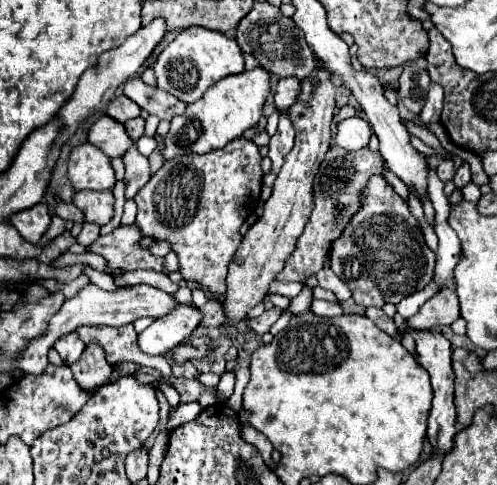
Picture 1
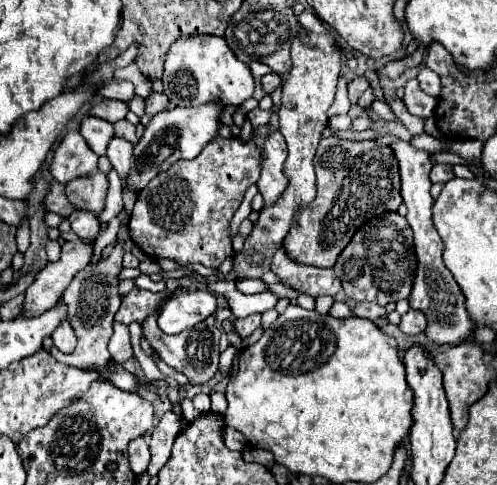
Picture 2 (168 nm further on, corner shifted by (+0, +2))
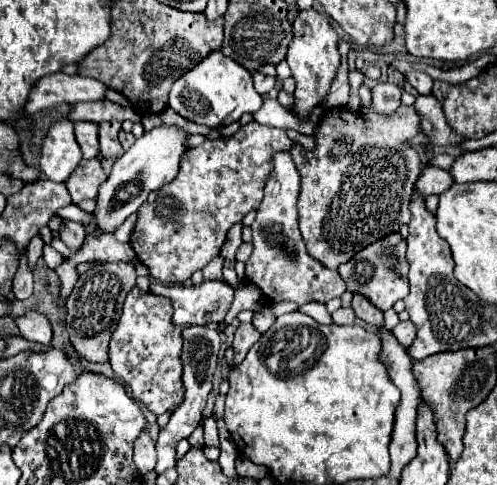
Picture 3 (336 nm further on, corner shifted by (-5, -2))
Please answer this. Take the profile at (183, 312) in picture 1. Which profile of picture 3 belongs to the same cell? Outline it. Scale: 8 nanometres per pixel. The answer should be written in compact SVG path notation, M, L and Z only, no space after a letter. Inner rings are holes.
M223 279L203 281L199 285L163 285L153 281L151 291L171 299L175 307L175 325L219 323L233 303L233 287Z

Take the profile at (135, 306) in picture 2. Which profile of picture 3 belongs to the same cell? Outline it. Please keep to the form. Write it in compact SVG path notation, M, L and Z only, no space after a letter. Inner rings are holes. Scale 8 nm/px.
M133 287L123 303L123 313L109 343L109 363L113 373L129 385L135 399L139 399L153 415L173 413L183 401L181 381L181 331L173 323L173 303L167 297L139 291Z

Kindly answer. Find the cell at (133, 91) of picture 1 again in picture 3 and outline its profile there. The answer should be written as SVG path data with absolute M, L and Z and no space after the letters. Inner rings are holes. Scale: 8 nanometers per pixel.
M53 73L37 81L37 87L29 93L29 103L25 103L25 113L37 113L59 103L99 101L107 89L109 87L91 77Z

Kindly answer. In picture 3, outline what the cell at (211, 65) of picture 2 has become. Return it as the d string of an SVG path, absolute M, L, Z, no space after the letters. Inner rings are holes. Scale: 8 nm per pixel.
M221 51L209 53L201 63L197 63L189 73L177 79L169 93L169 107L179 113L181 117L205 125L211 129L231 125L241 119L245 113L255 113L263 103L263 97L255 91L251 73L235 63L233 59L225 57Z

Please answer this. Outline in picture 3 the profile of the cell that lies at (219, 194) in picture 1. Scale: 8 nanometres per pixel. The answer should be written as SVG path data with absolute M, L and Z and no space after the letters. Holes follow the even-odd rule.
M251 121L229 139L207 139L199 147L189 149L185 153L185 159L181 159L181 169L177 177L159 191L153 191L139 207L139 219L131 235L131 247L137 259L147 265L151 277L165 285L185 283L189 281L193 271L203 269L211 259L215 259L225 243L227 231L235 223L239 223L249 211L255 211L259 207L263 199L263 187L273 169L273 155L277 151L287 151L291 145L293 143L283 129Z

